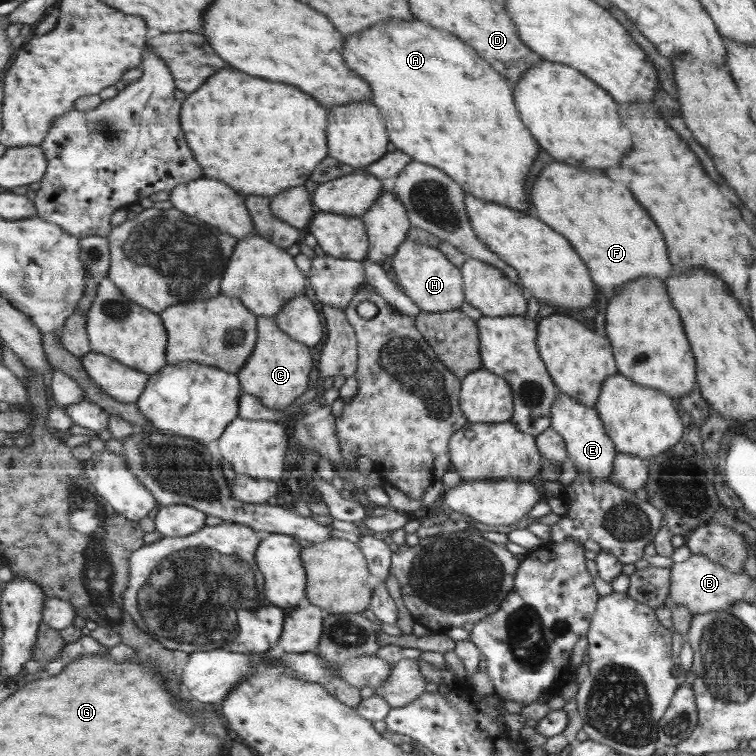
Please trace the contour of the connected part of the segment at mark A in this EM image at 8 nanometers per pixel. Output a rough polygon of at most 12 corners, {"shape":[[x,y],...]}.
{"shape":[[422,19],[346,38],[397,150],[526,213],[508,82]]}

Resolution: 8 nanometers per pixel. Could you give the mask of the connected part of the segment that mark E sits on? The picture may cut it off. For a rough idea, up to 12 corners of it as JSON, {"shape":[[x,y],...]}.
{"shape":[[558,391],[550,428],[578,472],[609,478],[616,444],[594,407]]}

